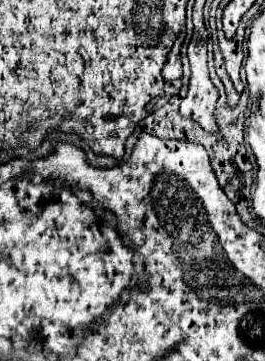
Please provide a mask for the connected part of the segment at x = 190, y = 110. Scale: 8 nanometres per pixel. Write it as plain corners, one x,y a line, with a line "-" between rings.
193,41
189,45
189,61
189,91
181,101
179,111
183,117
197,121
207,133
219,133
219,125
215,121
215,103
219,99
219,91
209,79
207,49
203,49
203,41

